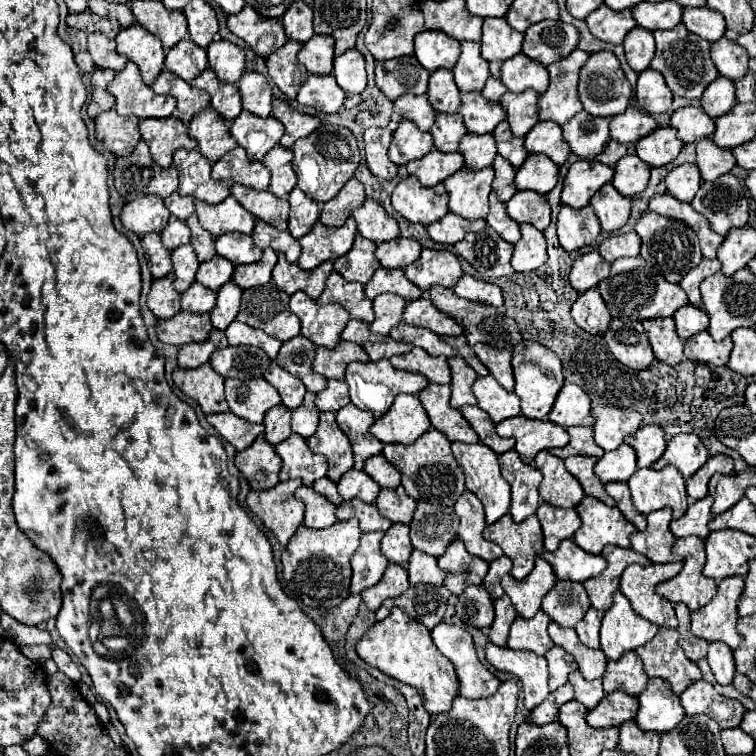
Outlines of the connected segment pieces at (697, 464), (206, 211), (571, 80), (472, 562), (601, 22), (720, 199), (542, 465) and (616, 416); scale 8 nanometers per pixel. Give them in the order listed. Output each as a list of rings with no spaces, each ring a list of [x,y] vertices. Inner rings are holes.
[[[680,433],[672,437],[668,443],[664,455],[660,461],[656,461],[652,467],[654,469],[664,469],[668,465],[674,465],[684,479],[692,477],[704,463],[708,461],[708,451],[702,445],[700,437],[694,433]]]
[[[228,195],[224,201],[216,205],[196,201],[196,215],[200,219],[200,225],[214,237],[230,231],[250,233],[256,223],[254,215],[248,213],[232,195]]]
[[[574,49],[562,61],[548,65],[550,87],[538,99],[540,121],[554,121],[558,125],[564,125],[582,109],[576,87],[578,87],[578,73],[582,65],[588,61],[588,57],[590,55],[586,51]]]
[[[460,539],[446,547],[446,553],[438,557],[438,567],[446,571],[444,587],[460,595],[468,585],[480,585],[488,573],[488,563],[480,557],[472,557]]]
[[[600,5],[594,13],[590,13],[586,17],[588,29],[590,33],[606,43],[614,43],[614,45],[622,45],[626,33],[630,29],[634,29],[636,21],[632,19],[630,9],[624,11],[614,11],[606,5]]]
[[[732,173],[712,183],[702,183],[692,199],[692,207],[708,219],[712,231],[718,235],[726,235],[732,227],[744,227],[748,223],[748,199]]]
[[[540,451],[534,463],[544,475],[538,491],[546,503],[552,503],[556,507],[576,507],[580,503],[580,499],[584,497],[582,485],[566,471],[560,457],[550,455],[548,451]]]
[[[594,407],[594,439],[604,451],[614,451],[624,443],[624,437],[640,429],[642,415],[616,407]]]

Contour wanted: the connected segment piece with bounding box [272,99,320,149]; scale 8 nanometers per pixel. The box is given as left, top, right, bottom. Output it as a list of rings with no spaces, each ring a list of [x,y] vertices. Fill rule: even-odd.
[[[274,99],[272,101],[272,117],[276,117],[278,121],[284,123],[286,133],[280,139],[280,145],[284,149],[290,149],[298,139],[308,137],[312,131],[316,131],[316,127],[320,125],[318,117],[312,115],[304,115],[300,111],[294,111],[286,101],[282,99]]]

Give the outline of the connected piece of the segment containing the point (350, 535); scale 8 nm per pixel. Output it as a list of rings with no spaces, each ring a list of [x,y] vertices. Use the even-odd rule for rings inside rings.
[[[336,521],[328,529],[308,529],[304,525],[292,535],[282,553],[282,577],[290,597],[308,607],[336,607],[350,595],[350,557],[360,543],[360,527],[356,521]]]

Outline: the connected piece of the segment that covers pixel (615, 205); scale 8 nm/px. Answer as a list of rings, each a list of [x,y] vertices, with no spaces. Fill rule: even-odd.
[[[606,183],[590,201],[596,217],[600,219],[602,231],[614,233],[622,229],[630,217],[630,197],[620,195],[612,183]]]

